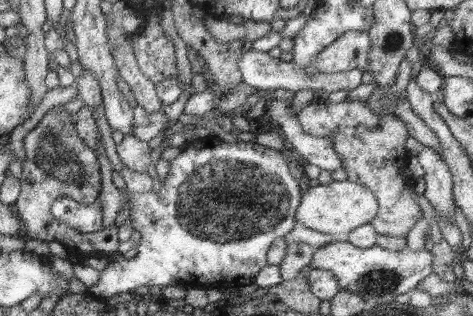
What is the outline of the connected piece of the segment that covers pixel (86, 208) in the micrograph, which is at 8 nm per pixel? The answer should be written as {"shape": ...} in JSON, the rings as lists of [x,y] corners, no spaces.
{"shape":[[[64,195],[53,202],[51,213],[61,228],[69,225],[82,234],[97,232],[97,223],[101,221],[99,197],[86,203]]]}

